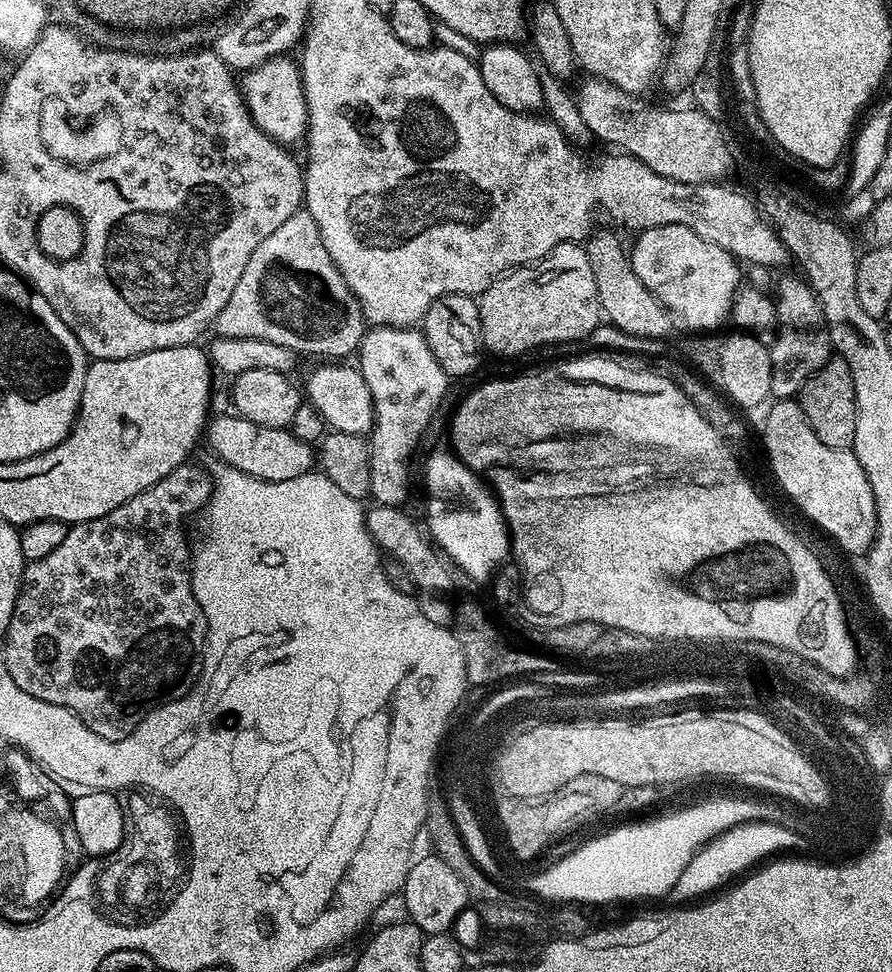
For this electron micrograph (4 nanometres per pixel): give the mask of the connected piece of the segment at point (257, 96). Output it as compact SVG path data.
M287 55L276 56L272 60L262 62L256 68L247 69L244 77L239 77L240 95L252 121L270 138L280 144L293 146L308 135L308 107L304 97L304 79L300 76L300 65Z

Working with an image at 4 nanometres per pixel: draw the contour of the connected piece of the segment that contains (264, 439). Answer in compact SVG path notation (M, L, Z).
M235 414L213 415L206 425L206 444L207 440L217 461L259 480L286 482L314 468L314 448L309 441L300 440L288 428L259 428L254 422Z

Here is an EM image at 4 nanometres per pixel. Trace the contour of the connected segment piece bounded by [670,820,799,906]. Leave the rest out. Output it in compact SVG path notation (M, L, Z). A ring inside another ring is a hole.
M751 820L748 824L739 824L722 834L718 834L699 852L696 852L694 858L690 858L686 870L682 870L678 882L672 887L670 900L680 904L676 906L699 901L701 898L723 889L729 882L743 877L745 873L755 869L761 862L767 861L777 854L787 853L784 852L787 848L795 849L799 842L798 832L791 827L788 829L784 824L776 823L772 820ZM775 852L780 853L775 854ZM727 880L732 881L727 882ZM715 888L720 889L715 890Z

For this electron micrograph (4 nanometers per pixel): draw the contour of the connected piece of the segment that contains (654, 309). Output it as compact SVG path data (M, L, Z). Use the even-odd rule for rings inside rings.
M599 227L585 240L584 249L598 286L601 311L607 321L616 328L626 330L630 334L638 334L639 337L669 337L673 315L638 281L625 244L623 246L619 238L608 229Z

